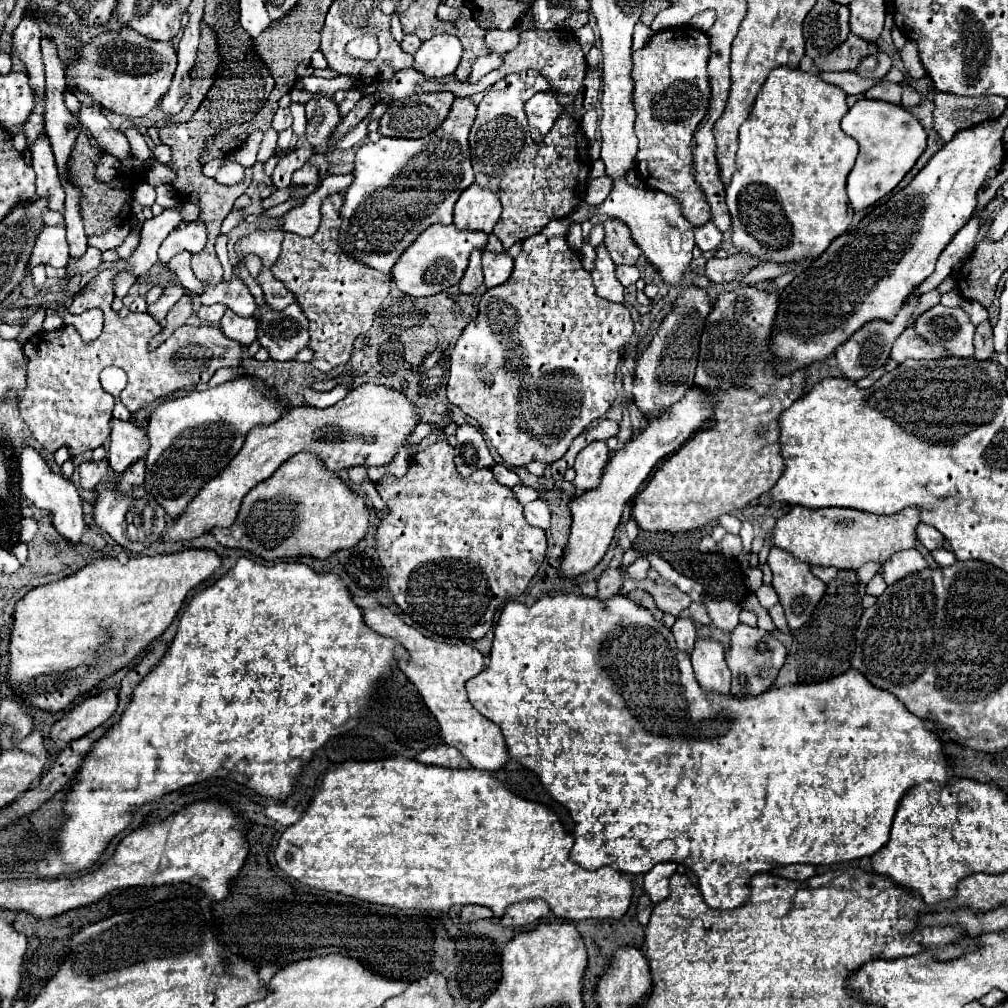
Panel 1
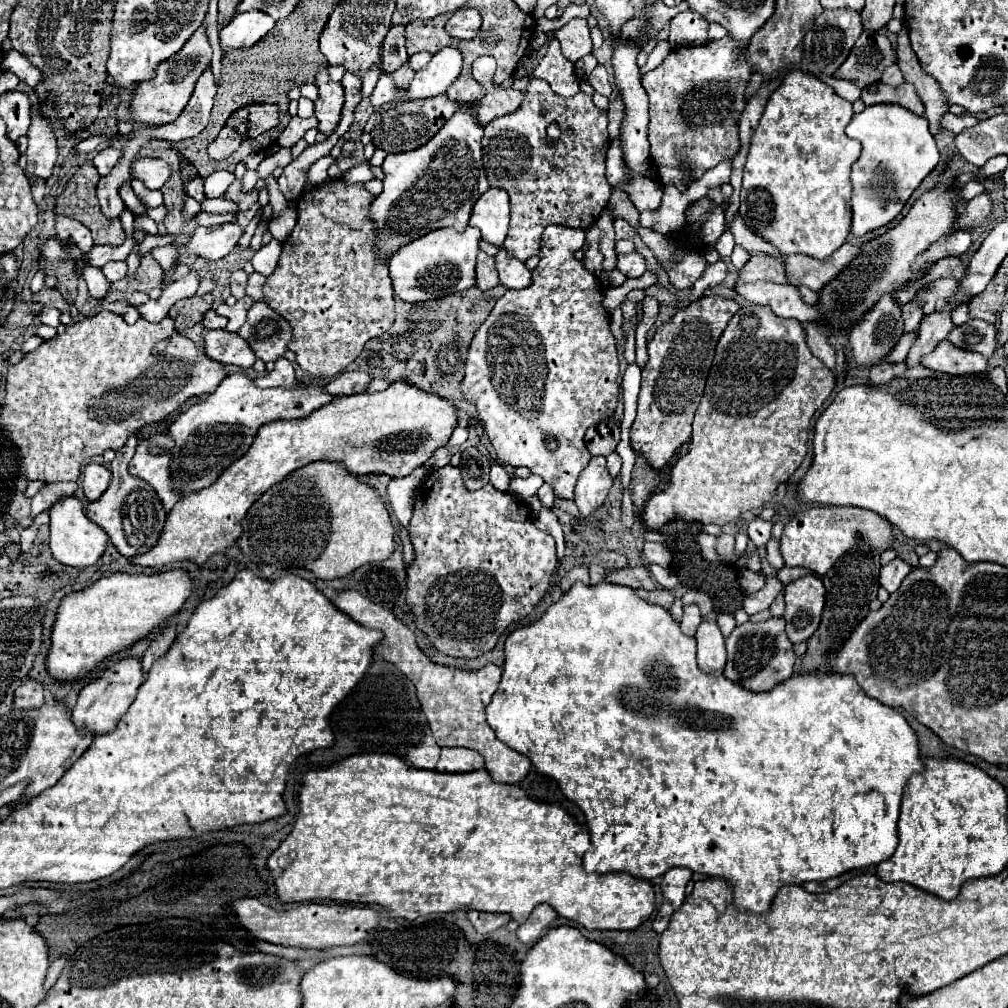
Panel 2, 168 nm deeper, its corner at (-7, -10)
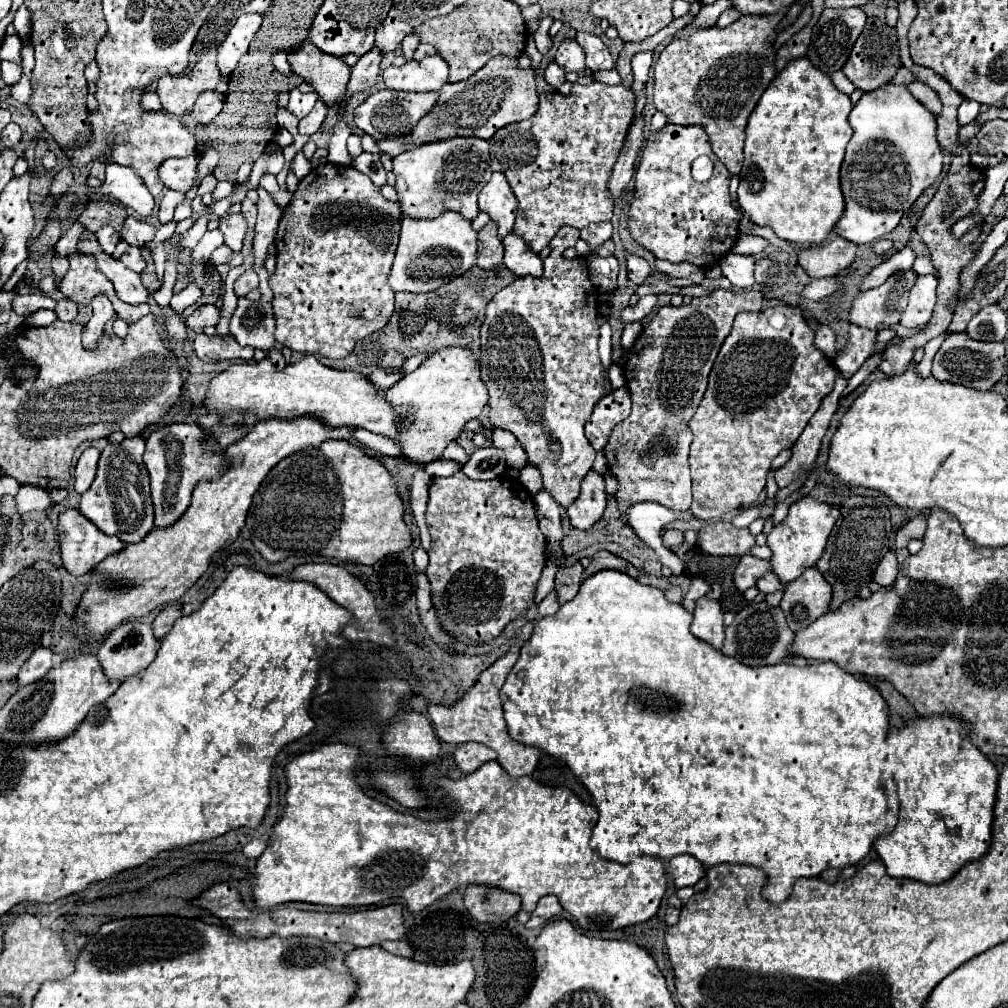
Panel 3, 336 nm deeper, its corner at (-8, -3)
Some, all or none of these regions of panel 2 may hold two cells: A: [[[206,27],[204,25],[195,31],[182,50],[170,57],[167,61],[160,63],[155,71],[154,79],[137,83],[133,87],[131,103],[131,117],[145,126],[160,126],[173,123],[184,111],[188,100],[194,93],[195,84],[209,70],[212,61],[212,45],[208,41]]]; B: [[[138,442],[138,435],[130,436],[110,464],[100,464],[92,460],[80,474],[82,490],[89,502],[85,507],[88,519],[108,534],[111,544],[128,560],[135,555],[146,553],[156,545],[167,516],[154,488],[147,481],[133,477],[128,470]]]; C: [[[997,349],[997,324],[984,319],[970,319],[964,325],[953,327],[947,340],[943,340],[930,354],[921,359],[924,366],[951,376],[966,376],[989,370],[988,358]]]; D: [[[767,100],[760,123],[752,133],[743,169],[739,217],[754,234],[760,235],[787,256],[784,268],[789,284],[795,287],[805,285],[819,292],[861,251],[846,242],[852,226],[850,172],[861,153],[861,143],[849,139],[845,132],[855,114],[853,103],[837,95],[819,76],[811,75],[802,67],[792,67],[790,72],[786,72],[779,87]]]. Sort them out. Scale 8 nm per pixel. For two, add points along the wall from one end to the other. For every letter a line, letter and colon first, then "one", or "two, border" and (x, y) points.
A: one
B: two, border (108, 465), (110, 478), (107, 487), (94, 500), (89, 502)
C: two, border (946, 340), (960, 348), (980, 352), (987, 358)
D: two, border (845, 242), (826, 258), (815, 258), (801, 253), (786, 255)

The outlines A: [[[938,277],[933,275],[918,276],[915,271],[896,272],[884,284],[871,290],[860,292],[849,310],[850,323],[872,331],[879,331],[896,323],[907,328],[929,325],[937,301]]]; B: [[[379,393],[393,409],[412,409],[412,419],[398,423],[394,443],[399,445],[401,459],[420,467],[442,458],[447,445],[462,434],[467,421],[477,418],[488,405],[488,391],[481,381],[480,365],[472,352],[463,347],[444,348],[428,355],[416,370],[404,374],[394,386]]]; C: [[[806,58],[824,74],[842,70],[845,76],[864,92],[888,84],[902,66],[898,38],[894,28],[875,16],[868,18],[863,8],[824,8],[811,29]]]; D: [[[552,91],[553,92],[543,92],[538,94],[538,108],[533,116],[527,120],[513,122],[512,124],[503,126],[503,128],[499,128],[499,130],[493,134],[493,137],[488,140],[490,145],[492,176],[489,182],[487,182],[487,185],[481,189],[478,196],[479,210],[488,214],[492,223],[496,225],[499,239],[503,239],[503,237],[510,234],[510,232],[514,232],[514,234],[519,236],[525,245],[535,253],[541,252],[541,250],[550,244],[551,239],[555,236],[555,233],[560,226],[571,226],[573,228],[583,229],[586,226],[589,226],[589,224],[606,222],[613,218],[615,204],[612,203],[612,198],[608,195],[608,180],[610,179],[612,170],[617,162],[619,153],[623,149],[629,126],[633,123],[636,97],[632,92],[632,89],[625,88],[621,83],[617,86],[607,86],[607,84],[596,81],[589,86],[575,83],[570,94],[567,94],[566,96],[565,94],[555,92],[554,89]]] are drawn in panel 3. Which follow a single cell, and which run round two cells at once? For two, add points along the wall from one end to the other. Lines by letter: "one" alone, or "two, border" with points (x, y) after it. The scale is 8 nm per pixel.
A: two, border (918, 276), (908, 291), (906, 305), (900, 314), (900, 322)
B: one
C: two, border (868, 18), (852, 45), (848, 58), (842, 65), (842, 69)
D: two, border (492, 171), (499, 171), (504, 176), (517, 201), (512, 231)

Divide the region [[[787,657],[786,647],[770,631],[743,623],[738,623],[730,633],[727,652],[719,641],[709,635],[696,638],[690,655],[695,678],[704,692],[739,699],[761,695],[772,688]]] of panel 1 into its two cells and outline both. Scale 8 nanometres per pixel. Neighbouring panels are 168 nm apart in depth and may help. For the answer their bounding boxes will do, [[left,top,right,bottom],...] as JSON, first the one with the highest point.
[[725,623,787,699],[690,635,732,696]]

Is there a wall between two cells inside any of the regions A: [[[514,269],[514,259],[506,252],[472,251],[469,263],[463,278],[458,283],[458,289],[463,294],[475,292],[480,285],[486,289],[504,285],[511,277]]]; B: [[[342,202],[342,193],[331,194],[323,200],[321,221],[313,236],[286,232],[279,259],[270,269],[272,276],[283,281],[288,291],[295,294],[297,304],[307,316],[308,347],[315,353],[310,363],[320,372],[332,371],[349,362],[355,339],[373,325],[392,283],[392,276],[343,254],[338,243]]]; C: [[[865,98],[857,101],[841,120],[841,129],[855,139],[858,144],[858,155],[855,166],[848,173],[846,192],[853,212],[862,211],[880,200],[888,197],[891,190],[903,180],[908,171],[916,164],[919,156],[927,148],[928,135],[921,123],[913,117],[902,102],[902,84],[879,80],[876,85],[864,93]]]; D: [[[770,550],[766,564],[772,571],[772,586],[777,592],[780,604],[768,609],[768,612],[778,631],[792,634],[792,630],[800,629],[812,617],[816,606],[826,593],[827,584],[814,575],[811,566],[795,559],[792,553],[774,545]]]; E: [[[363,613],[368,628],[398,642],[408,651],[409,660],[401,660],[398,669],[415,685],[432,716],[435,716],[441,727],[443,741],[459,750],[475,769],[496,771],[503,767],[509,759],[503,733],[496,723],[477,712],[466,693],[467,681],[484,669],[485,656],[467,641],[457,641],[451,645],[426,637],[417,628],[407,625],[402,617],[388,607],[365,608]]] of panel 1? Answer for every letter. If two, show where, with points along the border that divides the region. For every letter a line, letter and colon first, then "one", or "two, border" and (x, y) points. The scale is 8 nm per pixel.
A: two, border (482, 252), (481, 272), (484, 283)
B: one
C: two, border (865, 98), (884, 100), (902, 104)
D: two, border (780, 603), (786, 622), (792, 629)
E: one

